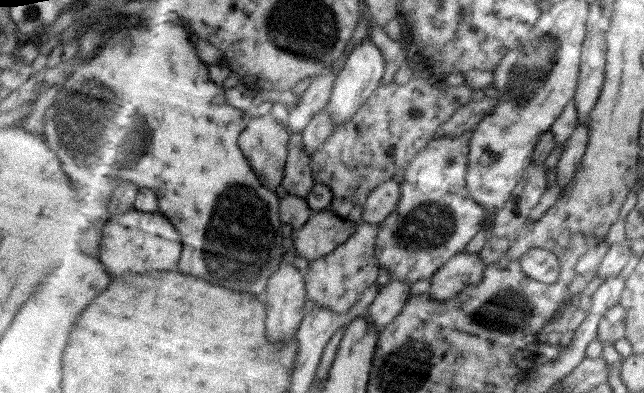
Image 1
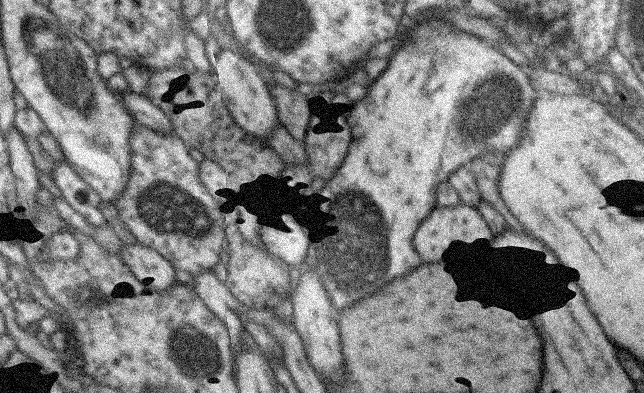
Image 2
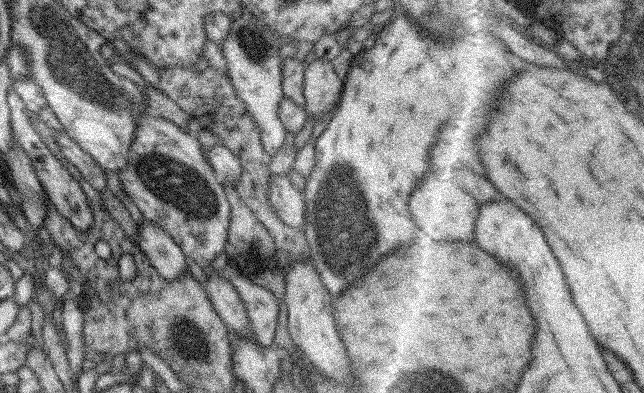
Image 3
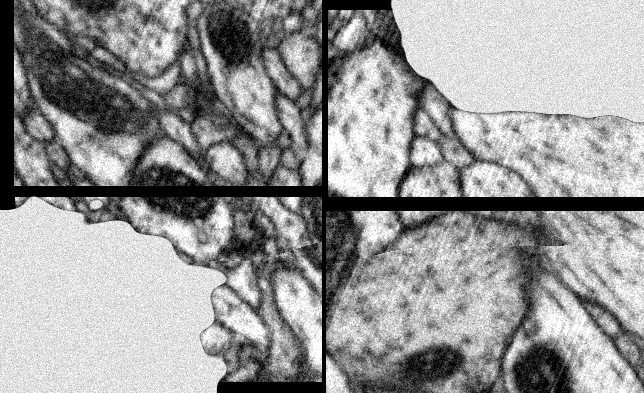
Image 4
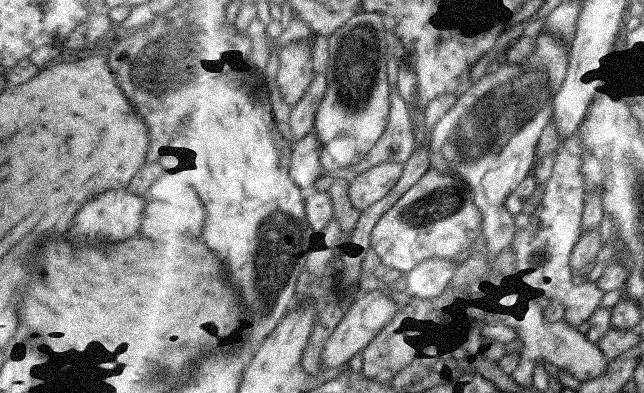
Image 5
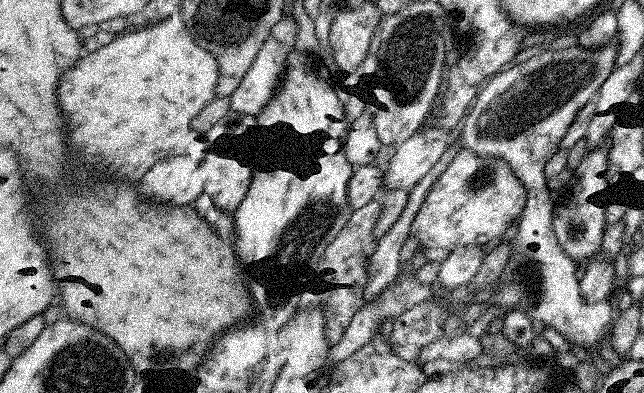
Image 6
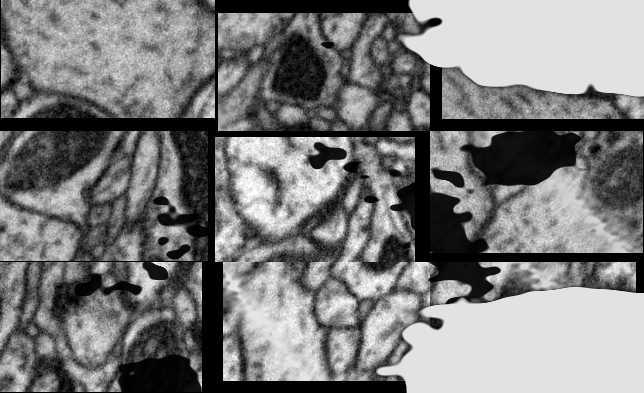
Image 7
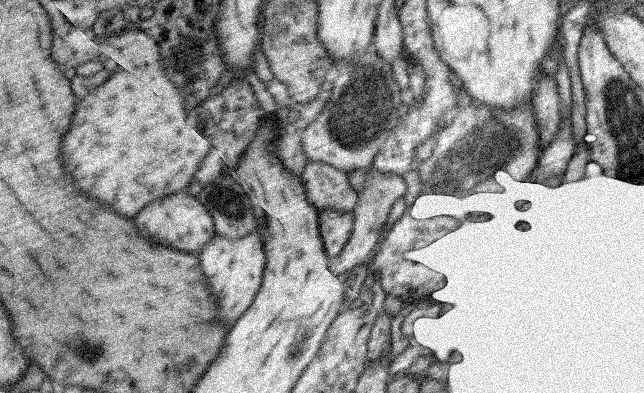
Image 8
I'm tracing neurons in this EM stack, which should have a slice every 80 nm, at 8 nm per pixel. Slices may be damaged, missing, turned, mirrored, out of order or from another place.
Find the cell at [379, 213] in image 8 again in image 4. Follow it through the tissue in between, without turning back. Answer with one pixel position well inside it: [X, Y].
[221, 158]

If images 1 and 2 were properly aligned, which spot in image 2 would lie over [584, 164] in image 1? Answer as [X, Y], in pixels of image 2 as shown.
[6, 151]

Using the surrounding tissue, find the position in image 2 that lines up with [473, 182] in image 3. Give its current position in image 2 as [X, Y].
[480, 204]

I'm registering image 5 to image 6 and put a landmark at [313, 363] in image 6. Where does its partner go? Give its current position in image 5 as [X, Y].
[286, 388]

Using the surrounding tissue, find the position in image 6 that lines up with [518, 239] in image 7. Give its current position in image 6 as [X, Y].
[116, 83]

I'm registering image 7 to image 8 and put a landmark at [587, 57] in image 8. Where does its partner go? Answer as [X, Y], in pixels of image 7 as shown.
[376, 218]

